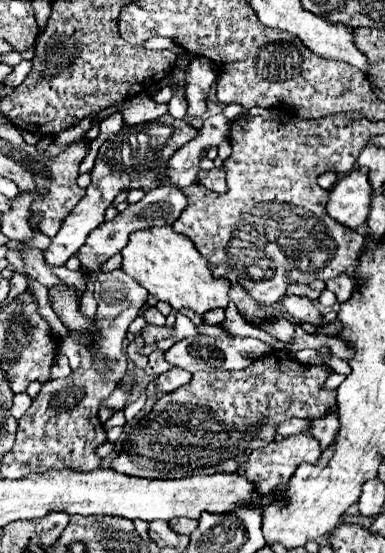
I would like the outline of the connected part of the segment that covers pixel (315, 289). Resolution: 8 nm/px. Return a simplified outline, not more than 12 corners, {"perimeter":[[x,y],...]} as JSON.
{"perimeter":[[323,280],[311,284],[291,284],[283,296],[307,296],[317,300]]}

